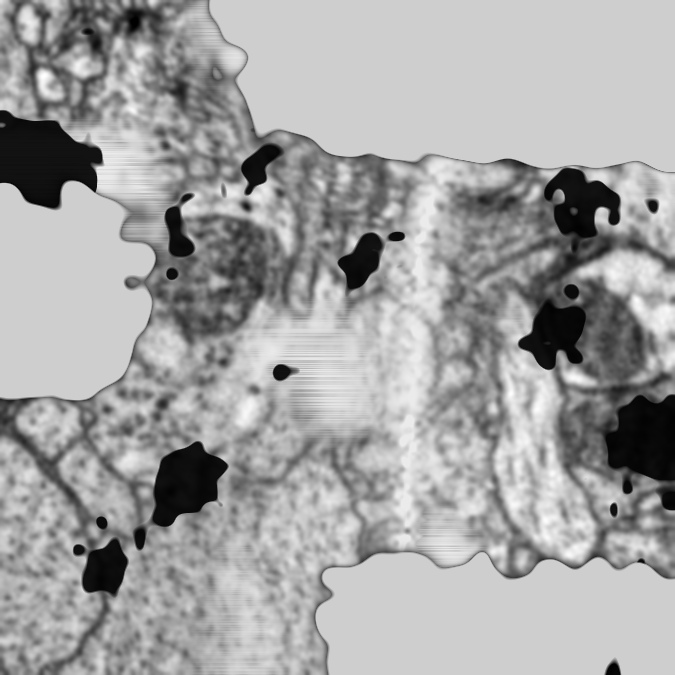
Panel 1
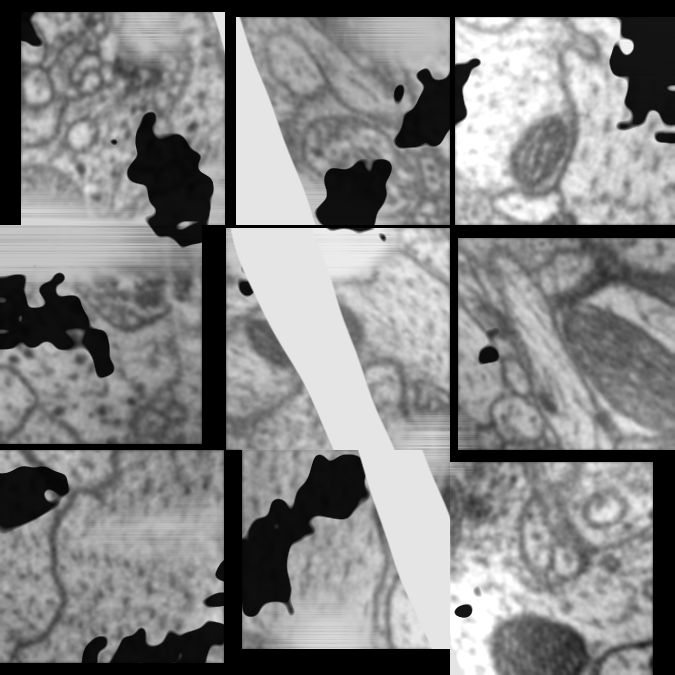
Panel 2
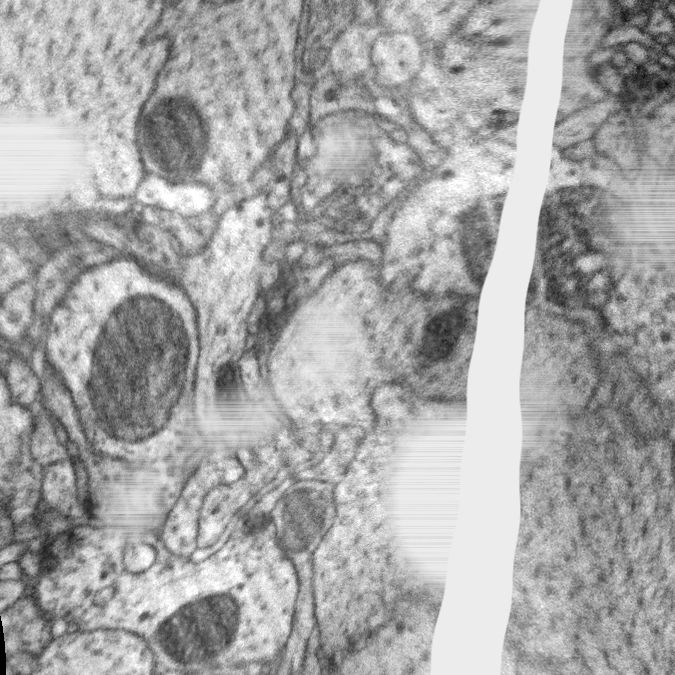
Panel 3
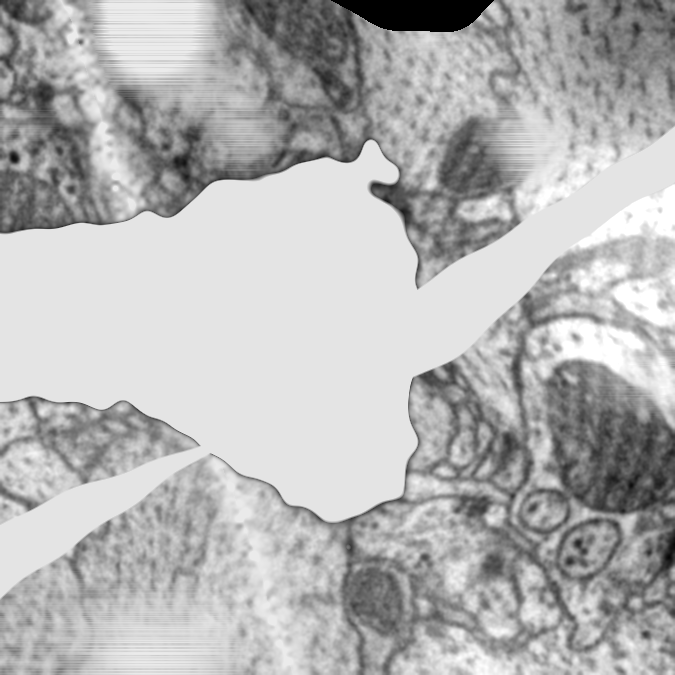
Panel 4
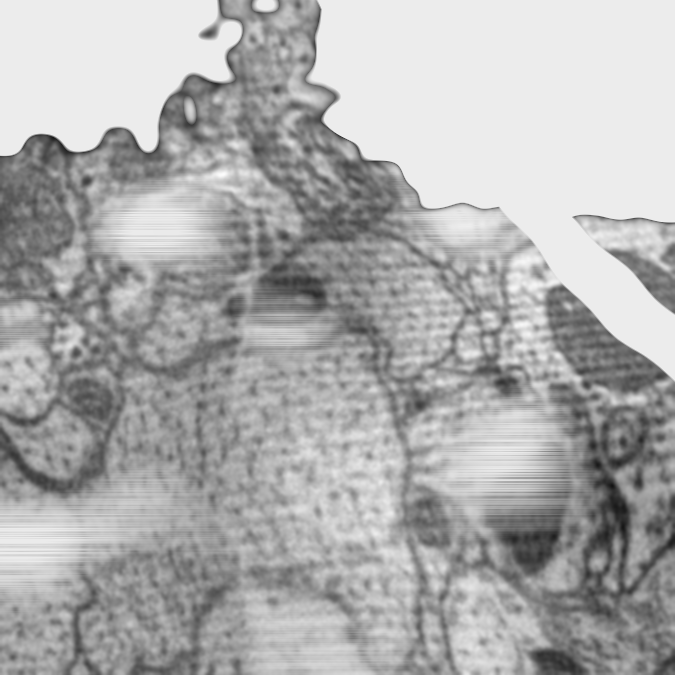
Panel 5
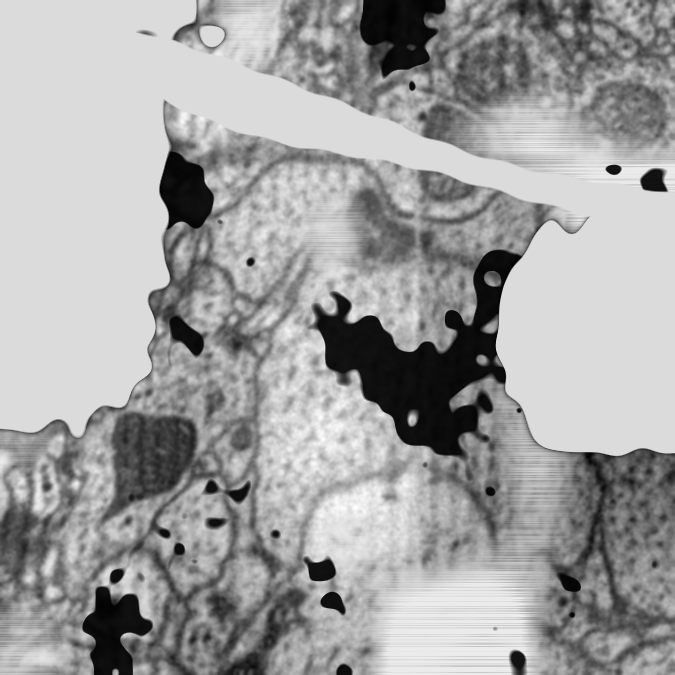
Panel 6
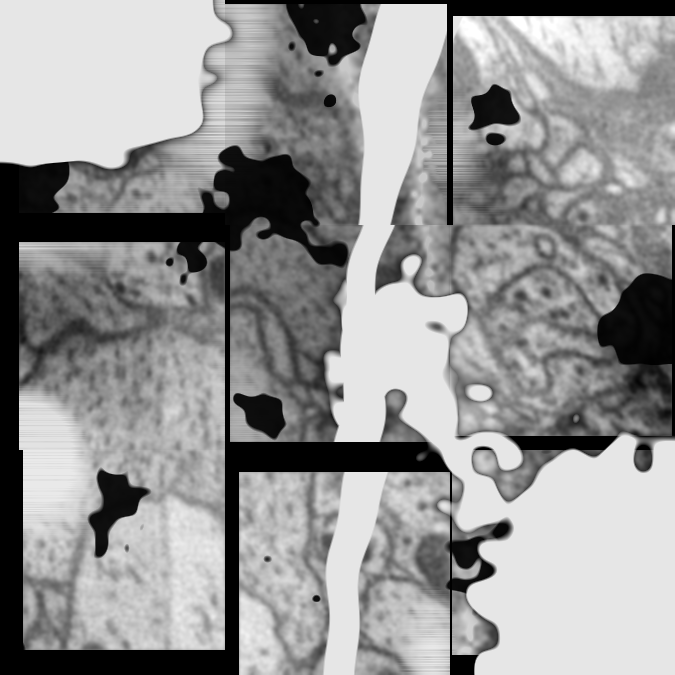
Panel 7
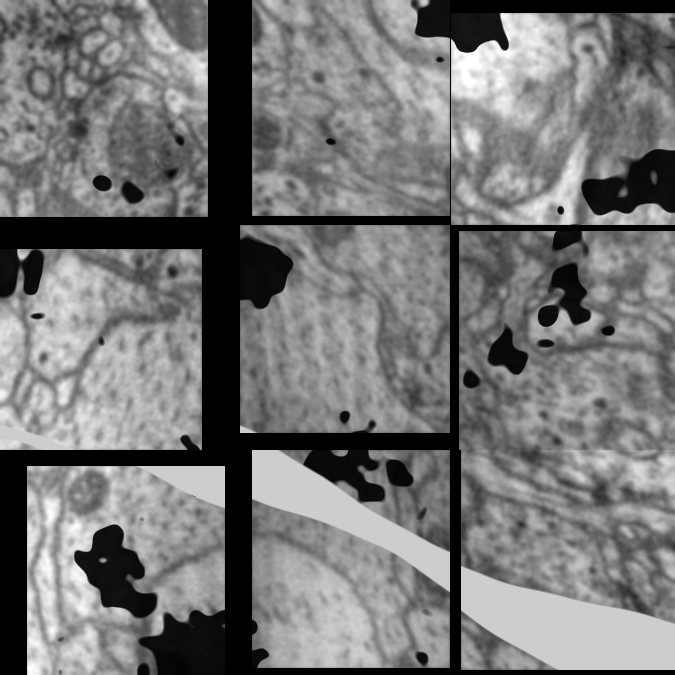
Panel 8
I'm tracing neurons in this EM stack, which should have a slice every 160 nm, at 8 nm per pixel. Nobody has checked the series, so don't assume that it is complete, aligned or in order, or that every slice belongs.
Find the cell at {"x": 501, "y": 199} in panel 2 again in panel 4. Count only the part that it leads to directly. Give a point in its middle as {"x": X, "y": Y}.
{"x": 489, "y": 206}

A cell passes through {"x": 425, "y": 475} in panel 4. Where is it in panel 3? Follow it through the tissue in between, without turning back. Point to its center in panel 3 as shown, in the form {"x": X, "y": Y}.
{"x": 219, "y": 466}

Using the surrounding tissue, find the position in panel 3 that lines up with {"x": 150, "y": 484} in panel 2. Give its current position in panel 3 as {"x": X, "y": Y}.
{"x": 627, "y": 523}

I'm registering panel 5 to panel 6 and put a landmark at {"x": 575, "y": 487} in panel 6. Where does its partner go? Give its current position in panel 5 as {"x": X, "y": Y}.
{"x": 89, "y": 568}

